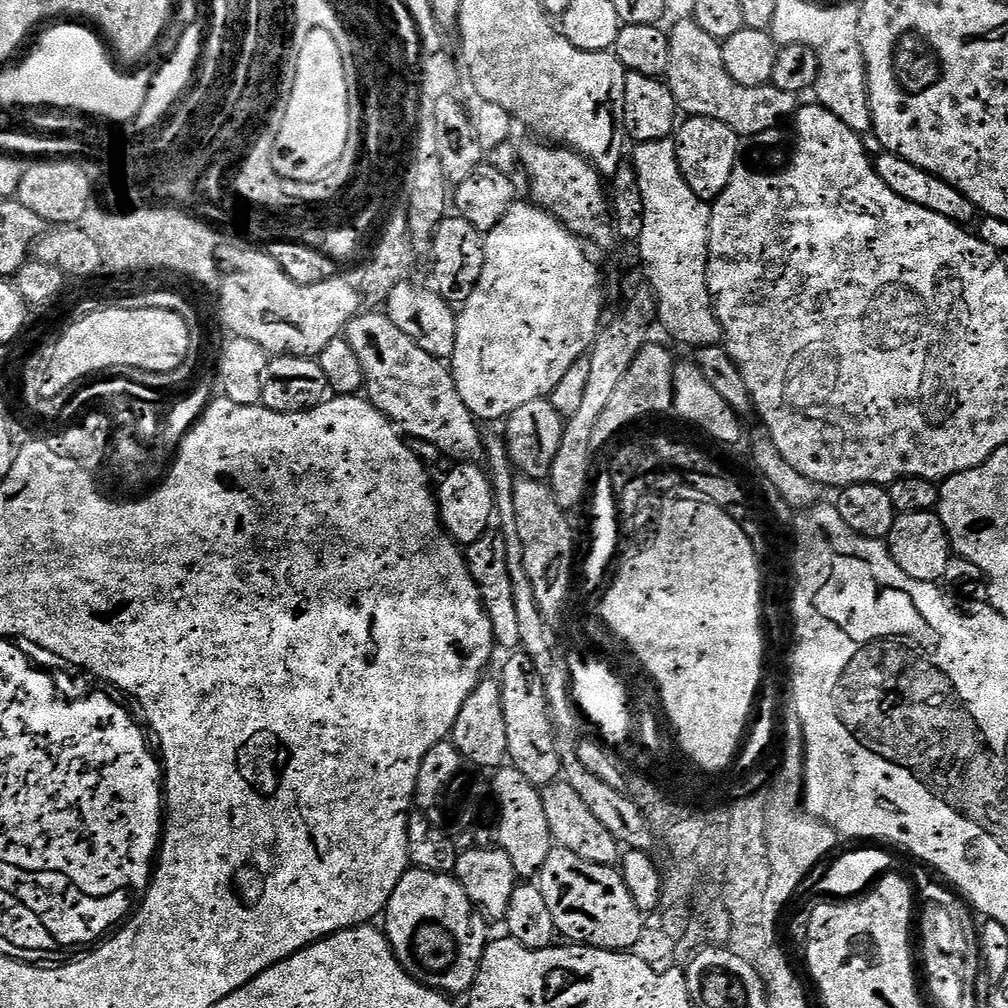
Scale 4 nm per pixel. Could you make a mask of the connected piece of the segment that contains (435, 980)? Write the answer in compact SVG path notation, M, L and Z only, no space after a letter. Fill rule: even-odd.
M409 867L398 886L394 886L394 894L390 894L390 902L382 913L383 920L382 931L387 936L388 944L394 950L398 962L418 983L452 998L463 997L471 990L484 949L490 943L487 928L489 925L485 917L476 911L455 875Z

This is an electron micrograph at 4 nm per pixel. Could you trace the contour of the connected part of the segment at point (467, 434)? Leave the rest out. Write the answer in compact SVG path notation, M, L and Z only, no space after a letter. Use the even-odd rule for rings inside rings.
M364 310L353 317L346 329L346 339L361 362L367 399L405 437L413 436L437 448L452 462L472 462L483 453L481 425L466 402L462 402L452 369L445 361L426 354L414 338L402 334L380 310Z

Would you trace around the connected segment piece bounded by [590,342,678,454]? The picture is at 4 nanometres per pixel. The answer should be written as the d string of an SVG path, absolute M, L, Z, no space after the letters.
M649 342L642 350L638 350L638 358L634 358L634 363L630 366L630 370L626 370L622 382L618 382L614 394L610 394L610 402L606 402L606 410L602 410L601 416L598 417L598 426L594 426L594 439L590 441L590 450L593 454L600 454L600 451L627 424L632 424L643 416L652 416L655 412L673 411L672 399L677 363L677 357L672 357L671 350L664 344Z

